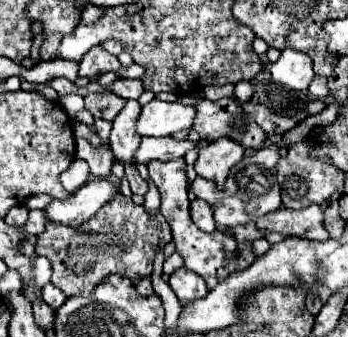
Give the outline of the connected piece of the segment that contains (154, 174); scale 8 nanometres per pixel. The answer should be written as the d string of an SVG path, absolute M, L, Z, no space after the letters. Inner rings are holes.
M184 159L150 161L148 171L150 171L150 179L156 183L156 187L160 191L160 199L162 199L160 213L164 215L164 219L168 221L168 225L172 229L176 251L182 255L186 269L200 273L200 277L204 277L206 285L208 285L208 289L214 289L230 273L242 271L248 265L252 265L256 255L252 251L252 243L238 243L232 233L224 233L224 231L217 229L212 233L204 233L194 225L194 221L190 221L188 177L184 173L184 165L186 165Z

